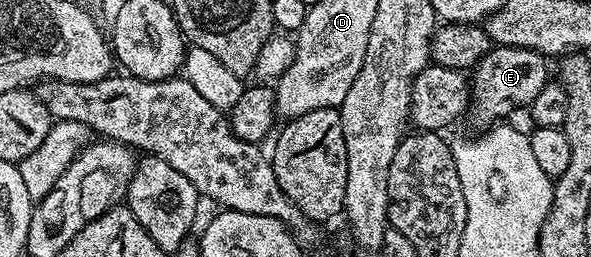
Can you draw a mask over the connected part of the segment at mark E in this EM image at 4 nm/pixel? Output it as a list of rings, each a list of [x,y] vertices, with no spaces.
[[[501,45],[494,47],[487,55],[475,65],[470,73],[470,113],[481,121],[481,126],[488,127],[499,122],[507,113],[512,113],[515,109],[531,106],[534,99],[538,99],[538,91],[549,84],[548,65],[543,56],[535,53],[533,49],[519,49],[513,45]]]

